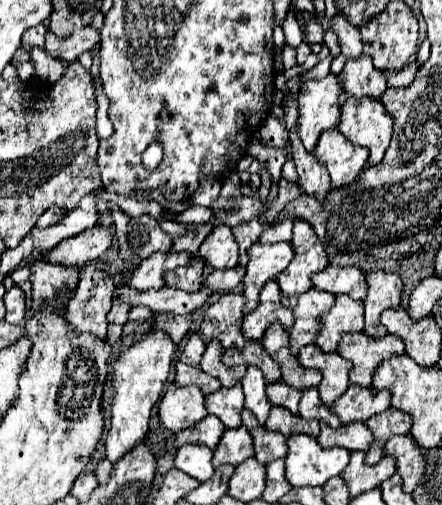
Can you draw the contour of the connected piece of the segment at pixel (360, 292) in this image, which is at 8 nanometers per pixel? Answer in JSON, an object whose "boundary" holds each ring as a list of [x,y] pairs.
{"boundary":[[[328,266],[322,272],[312,276],[312,284],[318,290],[332,294],[348,294],[354,300],[366,298],[366,274],[356,266]]]}

